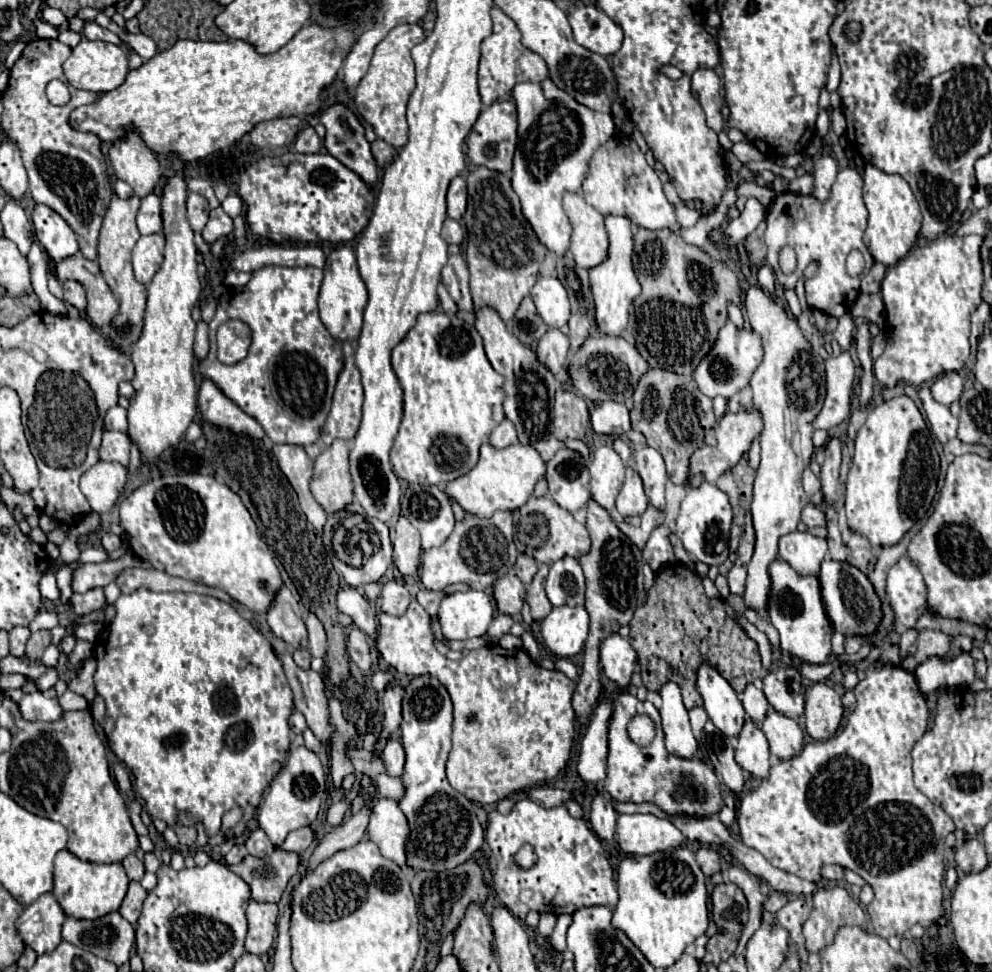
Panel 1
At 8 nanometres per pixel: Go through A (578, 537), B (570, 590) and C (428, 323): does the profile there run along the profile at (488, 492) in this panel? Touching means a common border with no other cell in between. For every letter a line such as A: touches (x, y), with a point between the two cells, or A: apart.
A: touches (524, 503)
B: apart
C: touches (469, 470)

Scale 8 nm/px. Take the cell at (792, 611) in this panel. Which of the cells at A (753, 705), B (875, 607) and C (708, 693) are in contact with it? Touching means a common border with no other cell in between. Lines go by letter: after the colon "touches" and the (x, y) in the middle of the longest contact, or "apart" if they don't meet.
A: apart
B: touches (823, 604)
C: apart

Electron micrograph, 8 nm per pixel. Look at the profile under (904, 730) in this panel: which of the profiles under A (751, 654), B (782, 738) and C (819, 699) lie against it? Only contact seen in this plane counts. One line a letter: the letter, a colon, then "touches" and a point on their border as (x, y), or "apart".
A: apart
B: touches (794, 755)
C: touches (834, 733)

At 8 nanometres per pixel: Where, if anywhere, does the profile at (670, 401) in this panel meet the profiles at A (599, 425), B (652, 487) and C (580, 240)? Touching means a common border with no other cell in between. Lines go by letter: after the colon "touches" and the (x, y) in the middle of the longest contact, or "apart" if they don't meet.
A: touches (629, 419)
B: touches (661, 457)
C: apart

